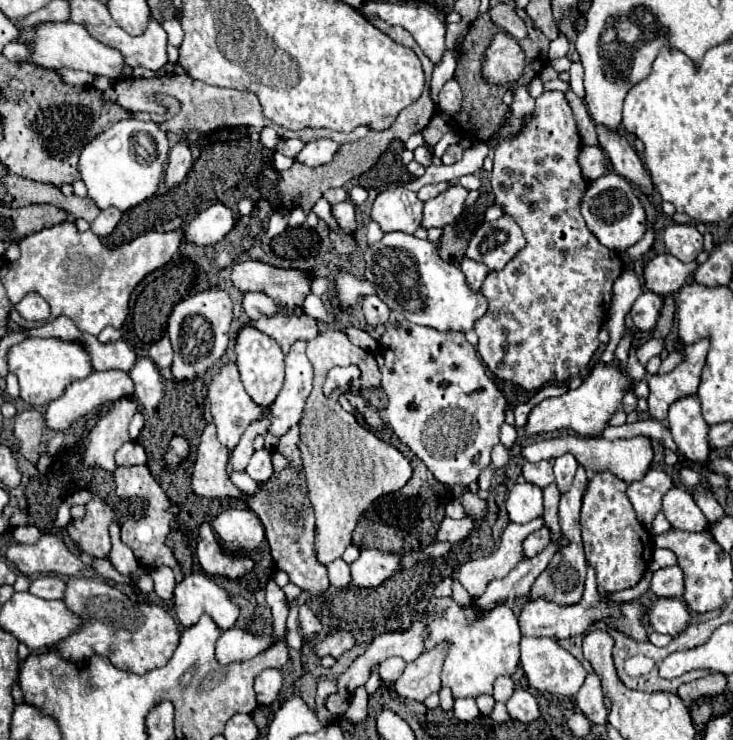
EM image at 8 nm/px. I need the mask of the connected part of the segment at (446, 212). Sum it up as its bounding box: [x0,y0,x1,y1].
[421,184,467,230]

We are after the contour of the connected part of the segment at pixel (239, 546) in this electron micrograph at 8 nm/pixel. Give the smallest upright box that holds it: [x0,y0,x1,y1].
[209,508,265,554]

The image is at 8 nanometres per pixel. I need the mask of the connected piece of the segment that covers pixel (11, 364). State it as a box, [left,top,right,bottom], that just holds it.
[7,338,93,408]

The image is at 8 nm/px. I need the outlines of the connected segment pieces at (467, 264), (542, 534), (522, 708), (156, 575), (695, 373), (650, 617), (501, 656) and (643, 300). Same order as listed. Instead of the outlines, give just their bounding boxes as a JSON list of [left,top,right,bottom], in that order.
[[461,258,487,290],[523,526,551,558],[507,688,539,722],[149,566,175,600],[647,340,709,420],[647,598,691,634],[425,596,521,698],[631,294,661,332]]

